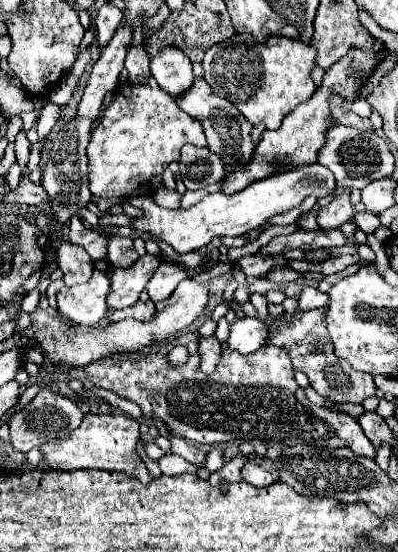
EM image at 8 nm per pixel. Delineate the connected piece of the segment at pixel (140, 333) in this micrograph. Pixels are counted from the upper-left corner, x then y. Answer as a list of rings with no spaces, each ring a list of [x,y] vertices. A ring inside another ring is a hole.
[[[42,275],[42,281],[38,283],[42,299],[40,299],[38,309],[30,315],[32,317],[30,327],[34,331],[34,339],[44,349],[46,359],[52,365],[62,365],[62,367],[86,367],[98,359],[106,359],[112,355],[132,355],[146,347],[152,347],[154,343],[162,343],[168,337],[192,325],[192,321],[202,315],[208,303],[208,285],[196,283],[194,275],[190,275],[174,289],[170,299],[156,303],[156,315],[150,323],[142,323],[136,319],[124,319],[120,323],[110,323],[110,325],[104,323],[96,327],[66,327],[66,323],[62,323],[62,317],[58,315],[58,309],[50,307],[46,301],[48,283],[50,283],[48,275]]]

